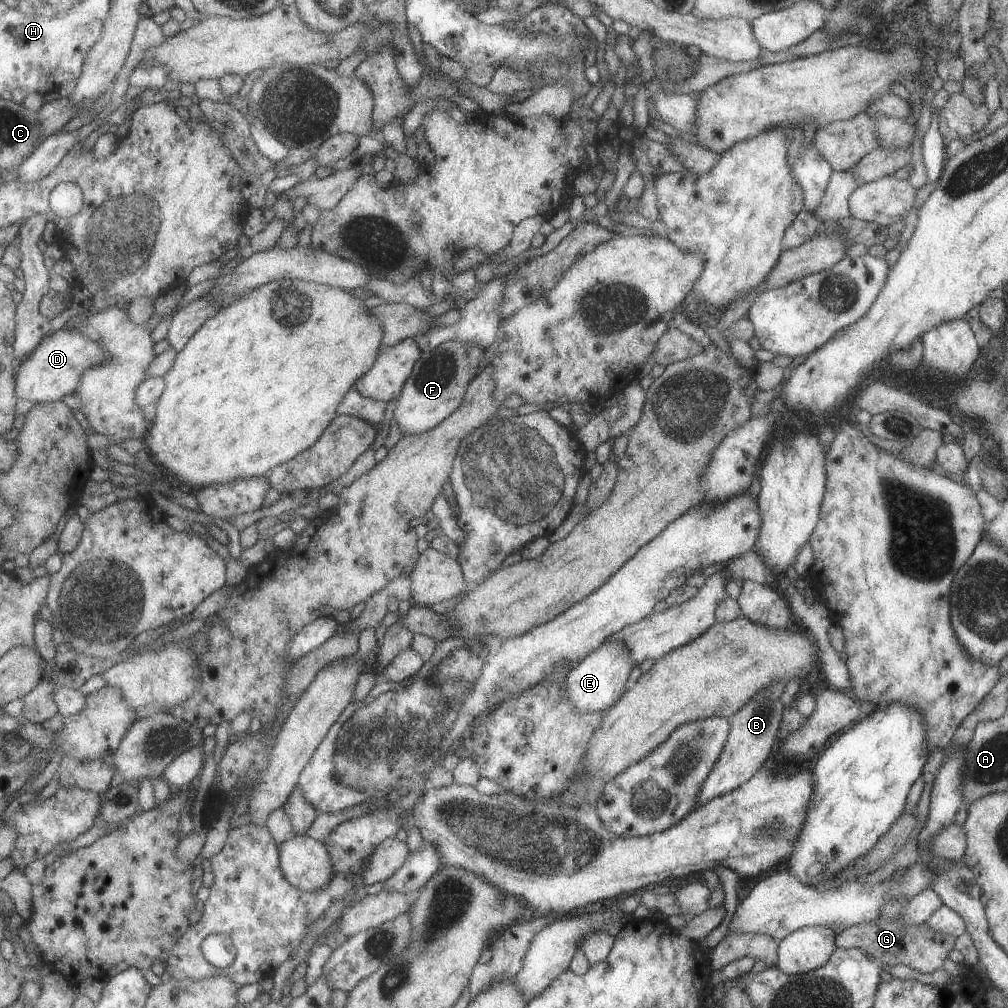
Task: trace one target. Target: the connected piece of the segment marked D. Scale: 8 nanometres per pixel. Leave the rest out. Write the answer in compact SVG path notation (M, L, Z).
M58 329L47 335L41 344L16 368L16 393L18 398L32 403L61 401L63 396L75 395L85 371L104 364L109 355L100 343L87 338L81 331Z

